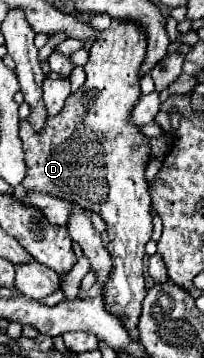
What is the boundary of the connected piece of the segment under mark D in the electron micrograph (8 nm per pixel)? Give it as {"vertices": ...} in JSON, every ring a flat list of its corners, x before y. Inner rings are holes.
{"vertices":[[124,19,112,27,108,27,92,45,90,59,84,67,86,71,86,83,80,91,72,93,66,99,66,107,62,113,48,117,46,131,42,135,34,135,30,131,30,123,20,121,20,139,24,143,26,153,26,167,28,175,22,183,22,187,46,191,50,195,56,195,60,199,66,199,90,213,98,213,106,223,106,233,110,237,108,253,112,257,112,269,108,275,108,281,104,285,104,309,112,315,118,315,118,319,126,319,124,329,128,331,132,341,138,341,138,317,142,309,142,301,146,297,146,281,144,281,144,245,150,241,152,235,152,209,150,209,150,193,148,183,144,177,146,171,146,159,150,157,150,145,146,143,148,137,144,137,138,127,128,123,128,115,136,101,140,99,140,77,138,67,142,65,142,59,146,55,146,33,138,23,132,19]]}

